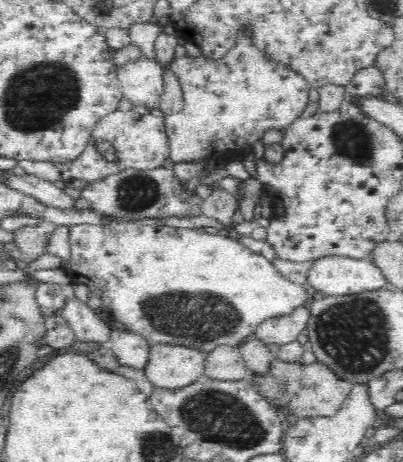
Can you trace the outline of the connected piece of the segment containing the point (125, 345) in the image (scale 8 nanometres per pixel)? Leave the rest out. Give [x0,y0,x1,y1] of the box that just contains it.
[106,329,150,373]

